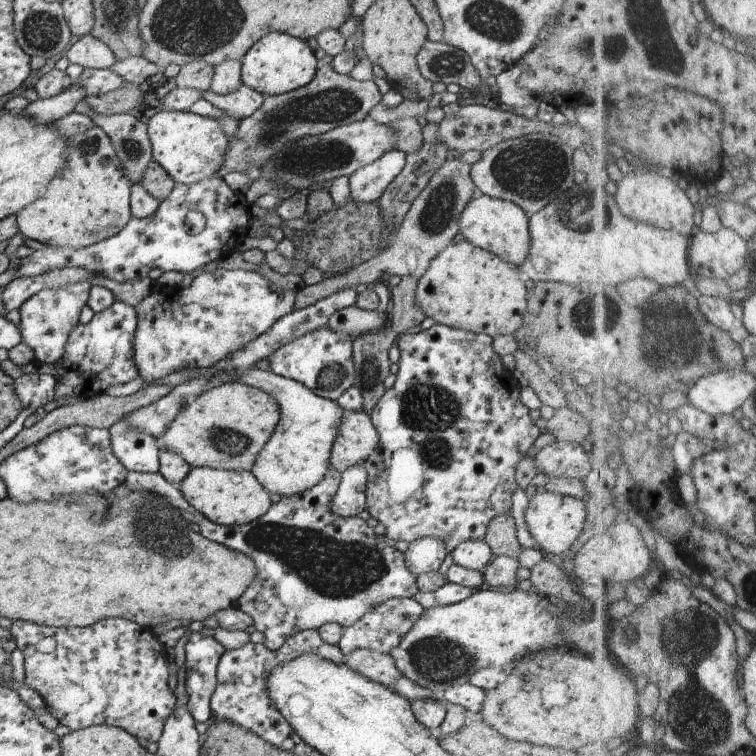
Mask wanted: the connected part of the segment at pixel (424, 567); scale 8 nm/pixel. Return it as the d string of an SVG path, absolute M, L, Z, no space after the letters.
M419 538L412 541L404 553L406 568L416 574L416 577L426 572L434 572L442 566L448 553L446 545L440 539Z

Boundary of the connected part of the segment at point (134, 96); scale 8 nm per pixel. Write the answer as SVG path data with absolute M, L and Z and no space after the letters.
M130 84L118 90L87 96L85 100L94 112L112 116L130 112L144 102L144 96L139 85Z

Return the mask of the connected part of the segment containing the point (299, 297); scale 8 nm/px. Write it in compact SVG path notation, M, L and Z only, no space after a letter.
M449 154L442 162L442 166L434 172L428 186L422 190L420 196L414 200L408 210L394 244L384 252L377 254L376 258L363 261L360 265L351 266L348 272L337 273L332 277L325 276L321 282L305 285L294 296L294 311L309 307L311 304L332 296L335 292L346 288L357 289L359 284L372 287L381 282L382 276L414 276L420 278L428 265L444 248L452 244L453 239L460 233L460 214L476 198L478 191L470 176L472 164L460 158L460 154Z

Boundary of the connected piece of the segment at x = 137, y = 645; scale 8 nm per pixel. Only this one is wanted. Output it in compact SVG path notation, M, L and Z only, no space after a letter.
M124 618L100 619L86 627L49 627L30 621L12 620L11 638L22 655L26 686L42 695L48 712L60 724L77 731L92 725L108 724L128 731L134 738L158 742L176 697L170 686L168 649L158 640L151 628Z

